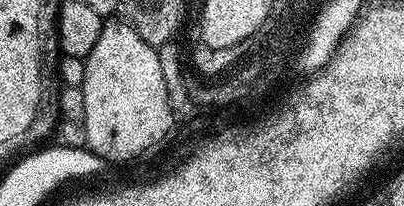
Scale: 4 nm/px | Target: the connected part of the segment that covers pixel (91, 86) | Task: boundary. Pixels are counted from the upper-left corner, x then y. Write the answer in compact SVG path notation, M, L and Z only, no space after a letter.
M114 21L103 22L100 38L86 55L81 85L86 147L105 161L133 153L137 147L150 149L154 139L175 122L157 50L127 23L110 22Z

